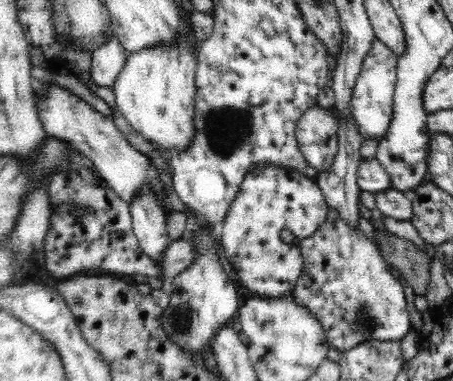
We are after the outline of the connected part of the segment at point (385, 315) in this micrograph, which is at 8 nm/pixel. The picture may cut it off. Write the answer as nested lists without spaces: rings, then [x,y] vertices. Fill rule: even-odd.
[[[329,207],[326,222],[309,238],[299,242],[304,267],[292,290],[297,303],[307,307],[325,329],[330,348],[345,352],[369,340],[393,340],[403,337],[411,328],[405,304],[405,291],[400,281],[391,273],[390,264],[384,260],[375,243],[358,226],[348,224],[334,208]]]

